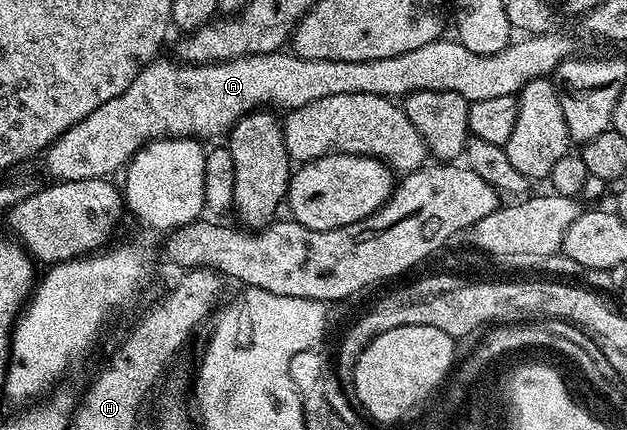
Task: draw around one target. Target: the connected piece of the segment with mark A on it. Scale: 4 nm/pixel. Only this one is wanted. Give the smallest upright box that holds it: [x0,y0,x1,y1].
[43,31,573,181]

